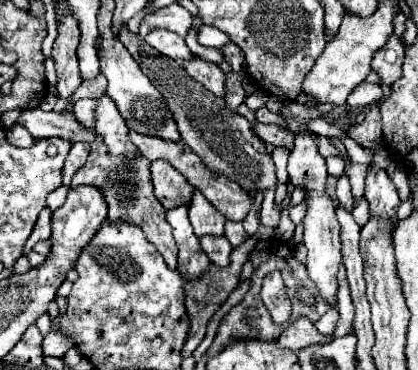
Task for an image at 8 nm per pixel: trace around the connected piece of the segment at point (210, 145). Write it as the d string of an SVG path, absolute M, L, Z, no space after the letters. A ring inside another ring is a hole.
M121 27L119 41L129 49L129 53L139 63L141 71L161 91L161 95L167 97L169 109L171 109L171 113L177 121L183 143L189 145L191 151L197 153L209 169L213 169L217 173L223 173L227 177L235 175L235 179L239 179L241 187L245 187L247 191L253 189L253 187L257 191L267 191L267 189L277 187L273 159L267 153L263 141L257 135L253 135L251 125L245 117L233 113L227 107L225 99L213 97L211 93L207 93L201 87L201 83L197 83L195 79L191 79L187 75L187 71L183 69L181 63L177 63L173 59L165 59L165 55L157 55L153 51L153 47L149 47L145 43L145 39L131 33L127 27Z

